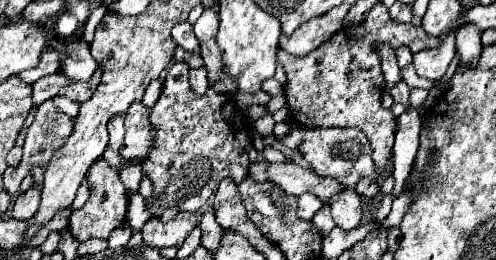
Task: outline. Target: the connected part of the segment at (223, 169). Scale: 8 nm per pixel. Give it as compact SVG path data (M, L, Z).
M175 62L163 80L159 100L151 108L157 138L151 154L143 162L143 174L151 178L155 186L147 210L163 222L179 212L195 212L201 208L223 178L231 178L239 184L249 174L251 164L251 126L245 122L233 96L215 90L213 84L207 86L203 96L197 96L189 86L189 70L187 62Z

